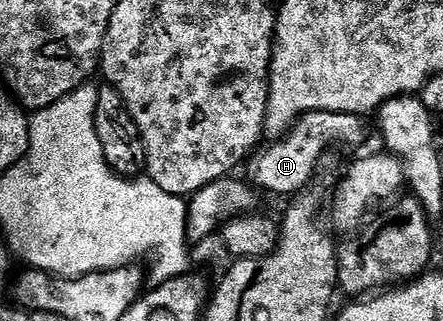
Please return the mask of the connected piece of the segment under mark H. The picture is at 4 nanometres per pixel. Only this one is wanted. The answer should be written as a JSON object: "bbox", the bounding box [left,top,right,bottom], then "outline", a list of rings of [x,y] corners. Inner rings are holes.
{"bbox":[245,111,366,198],"outline":[[[332,111],[305,113],[294,122],[294,127],[289,133],[266,143],[270,145],[263,144],[253,154],[252,160],[245,166],[245,169],[247,168],[245,176],[254,177],[250,179],[259,190],[275,193],[278,197],[289,198],[291,195],[297,195],[313,182],[310,180],[313,179],[318,164],[325,159],[329,149],[334,149],[337,145],[347,145],[348,148],[354,149],[357,145],[365,143],[366,121],[365,116],[356,113]]]}

